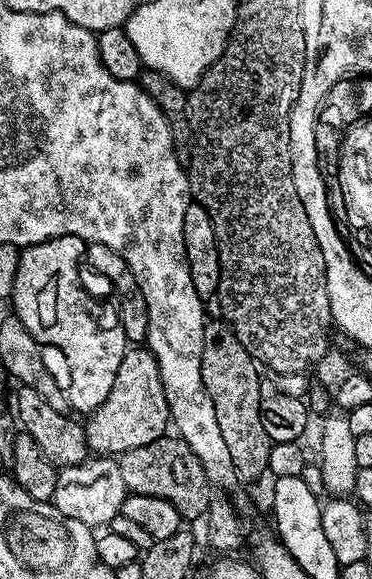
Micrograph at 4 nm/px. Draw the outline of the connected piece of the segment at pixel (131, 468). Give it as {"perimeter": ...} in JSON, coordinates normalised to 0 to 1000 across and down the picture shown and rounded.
{"perimeter":[[[473,751],[430,753],[417,763],[395,763],[395,770],[374,770],[363,777],[341,777],[320,789],[325,817],[339,845],[355,853],[384,853],[406,860],[438,860],[481,881],[489,900],[530,898],[554,889],[567,869],[567,838],[535,791]]]}

